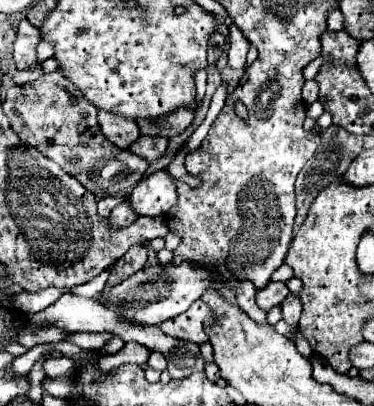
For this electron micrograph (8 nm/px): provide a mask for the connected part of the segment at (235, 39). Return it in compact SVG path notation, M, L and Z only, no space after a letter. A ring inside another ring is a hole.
M235 24L228 27L229 30L229 67L231 69L243 69L245 57L251 47L247 37L237 29Z

